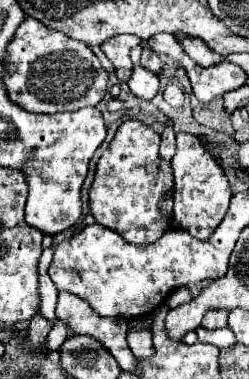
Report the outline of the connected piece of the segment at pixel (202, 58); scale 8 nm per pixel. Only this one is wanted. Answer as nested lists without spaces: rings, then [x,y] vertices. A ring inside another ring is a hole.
[[[177,32],[177,34],[174,35],[179,42],[181,42],[185,52],[187,52],[199,66],[211,66],[211,64],[223,60],[221,54],[209,50],[209,47],[202,40],[198,38],[189,38],[189,36],[185,36],[182,32]]]

